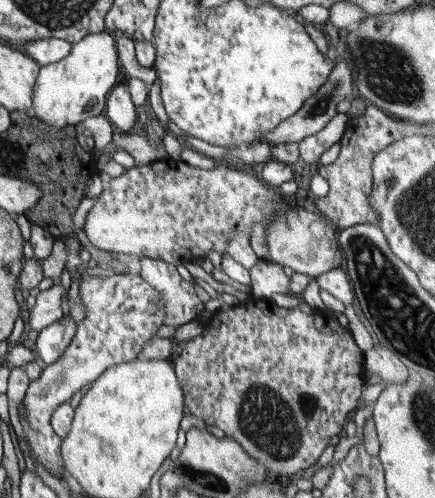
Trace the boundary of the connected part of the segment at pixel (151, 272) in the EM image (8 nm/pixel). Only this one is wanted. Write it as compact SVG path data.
M141 258L140 264L140 276L164 299L165 325L182 326L197 320L205 307L196 294L193 281L182 279L175 264L160 259Z

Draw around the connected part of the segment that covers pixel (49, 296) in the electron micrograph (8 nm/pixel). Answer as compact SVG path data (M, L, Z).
M61 284L40 291L36 297L36 305L25 314L25 320L32 330L40 331L63 317L62 296L65 292Z

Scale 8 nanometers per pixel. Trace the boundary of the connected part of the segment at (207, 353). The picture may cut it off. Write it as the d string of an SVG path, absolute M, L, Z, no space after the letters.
M251 298L236 306L223 307L216 311L212 323L204 327L204 332L194 339L182 343L182 349L178 349L178 357L172 361L174 374L178 384L182 386L184 404L189 414L202 419L207 425L220 428L226 437L233 439L246 450L246 454L255 458L272 476L288 475L292 479L300 475L306 468L312 466L322 456L322 453L330 445L333 436L342 432L342 426L346 424L348 414L358 406L364 386L365 358L363 350L356 346L353 334L344 328L335 315L327 309L312 308L312 315L300 311L298 308L285 309L278 307L271 298Z

